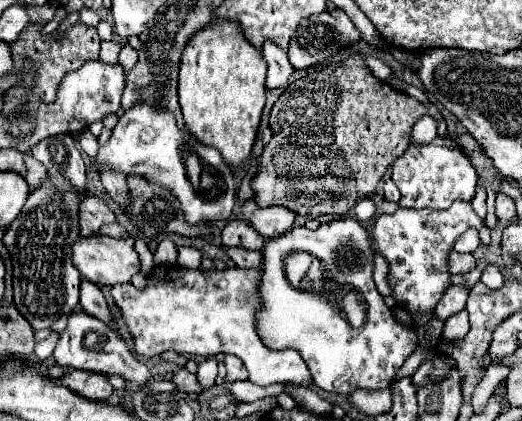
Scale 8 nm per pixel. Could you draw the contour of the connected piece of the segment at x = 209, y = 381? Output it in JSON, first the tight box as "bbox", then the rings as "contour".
{"bbox":[196,359,216,389],"contour":[[[206,359],[204,363],[200,363],[196,377],[198,377],[200,387],[210,389],[214,385],[214,379],[216,379],[216,359]]]}

